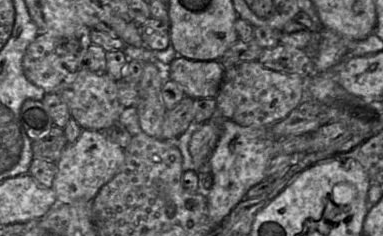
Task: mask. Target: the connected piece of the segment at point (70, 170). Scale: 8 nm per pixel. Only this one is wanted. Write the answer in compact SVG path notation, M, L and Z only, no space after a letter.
M84 129L79 138L67 144L57 161L57 172L52 189L58 203L70 204L76 200L93 201L100 189L111 181L125 163L124 149L110 141L102 132Z

